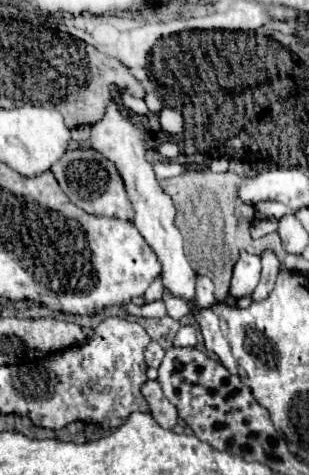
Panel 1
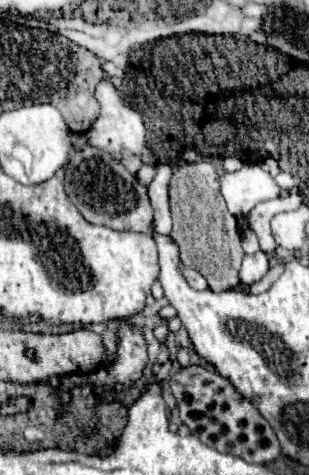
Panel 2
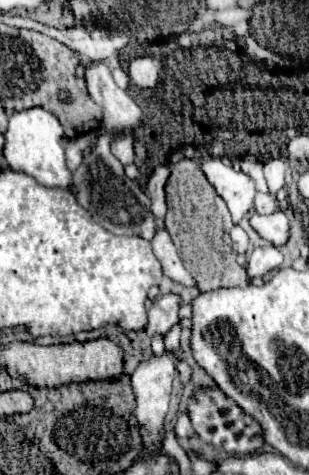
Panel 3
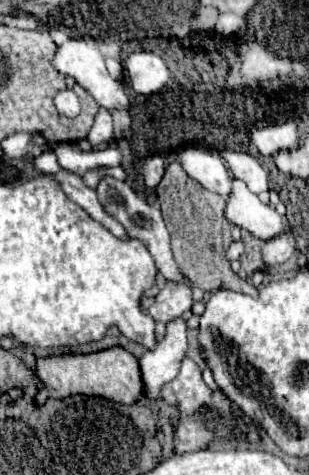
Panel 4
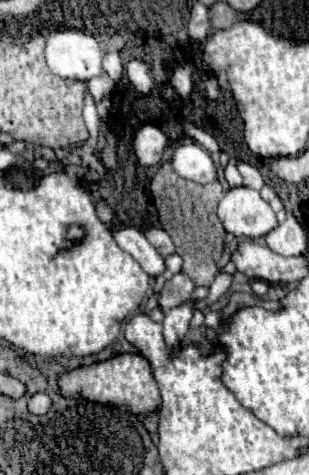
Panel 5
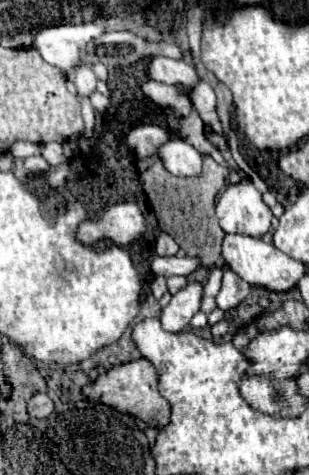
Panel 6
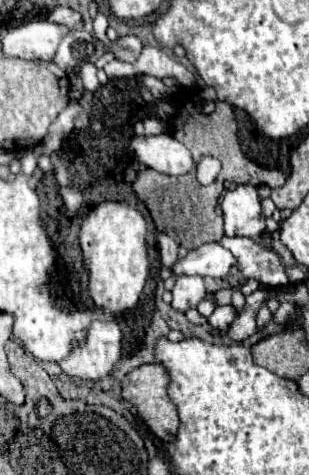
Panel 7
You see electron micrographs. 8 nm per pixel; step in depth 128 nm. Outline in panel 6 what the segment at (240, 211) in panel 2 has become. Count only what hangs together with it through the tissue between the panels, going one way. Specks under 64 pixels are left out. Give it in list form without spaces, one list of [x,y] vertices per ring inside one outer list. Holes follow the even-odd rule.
[[[172,138],[162,144],[156,156],[162,160],[164,168],[174,176],[198,176],[202,170],[200,152],[182,138]]]

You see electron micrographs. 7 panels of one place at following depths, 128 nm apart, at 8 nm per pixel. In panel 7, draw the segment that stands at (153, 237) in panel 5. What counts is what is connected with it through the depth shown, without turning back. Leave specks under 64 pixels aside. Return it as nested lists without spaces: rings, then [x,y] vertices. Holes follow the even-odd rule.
[[[158,234],[158,250],[160,250],[162,266],[172,268],[178,260],[178,242],[168,234]]]

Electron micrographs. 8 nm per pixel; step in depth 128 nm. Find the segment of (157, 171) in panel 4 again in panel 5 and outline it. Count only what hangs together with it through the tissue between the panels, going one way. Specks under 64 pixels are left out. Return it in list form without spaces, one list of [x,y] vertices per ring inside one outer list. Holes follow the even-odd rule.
[[[152,124],[142,126],[136,132],[134,142],[132,142],[132,150],[142,166],[156,166],[160,162],[166,146],[168,146],[166,134]]]

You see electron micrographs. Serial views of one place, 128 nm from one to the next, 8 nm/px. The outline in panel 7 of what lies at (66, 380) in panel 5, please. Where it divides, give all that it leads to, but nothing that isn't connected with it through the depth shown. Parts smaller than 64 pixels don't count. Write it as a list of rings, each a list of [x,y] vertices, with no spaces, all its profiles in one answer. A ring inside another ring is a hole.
[[[144,364],[144,366],[136,368],[134,372],[130,372],[122,382],[122,396],[128,402],[132,402],[132,406],[138,410],[138,414],[148,424],[148,428],[158,438],[162,438],[162,442],[172,442],[180,428],[178,410],[172,404],[172,400],[168,398],[168,384],[170,384],[170,374],[162,364]]]

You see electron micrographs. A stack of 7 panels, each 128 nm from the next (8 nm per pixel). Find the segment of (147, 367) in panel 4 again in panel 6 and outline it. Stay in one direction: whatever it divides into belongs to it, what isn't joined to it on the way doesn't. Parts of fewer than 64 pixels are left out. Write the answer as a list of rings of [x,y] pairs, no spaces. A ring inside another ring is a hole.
[[[188,280],[188,284],[178,290],[170,304],[162,312],[162,328],[166,332],[180,332],[184,326],[190,324],[192,316],[200,310],[200,298],[202,298],[202,284],[198,280]]]

